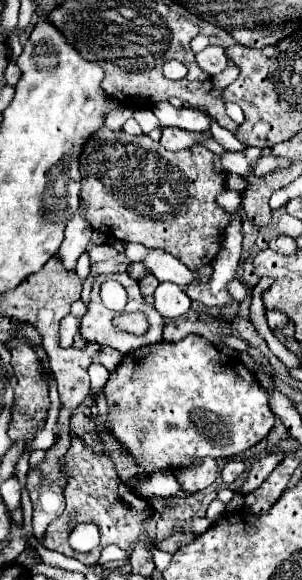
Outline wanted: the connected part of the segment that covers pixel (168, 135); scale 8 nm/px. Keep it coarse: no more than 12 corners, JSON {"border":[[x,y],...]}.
{"border":[[164,127],[161,146],[167,150],[183,150],[211,132],[186,134],[177,127]]}

